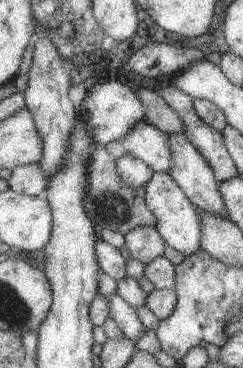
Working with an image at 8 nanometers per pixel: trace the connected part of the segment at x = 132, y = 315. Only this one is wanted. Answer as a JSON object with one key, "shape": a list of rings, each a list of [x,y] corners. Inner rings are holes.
{"shape":[[[117,293],[106,298],[112,308],[110,318],[120,327],[123,335],[135,343],[139,342],[148,330],[141,323],[139,315],[135,313],[136,309],[127,303],[127,301],[124,301]]]}

